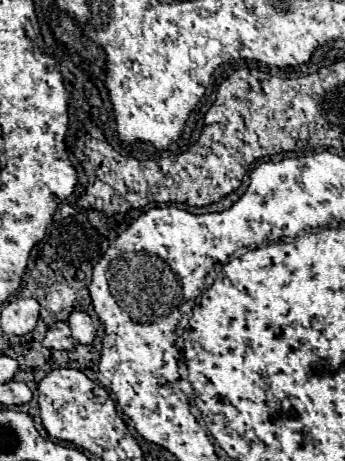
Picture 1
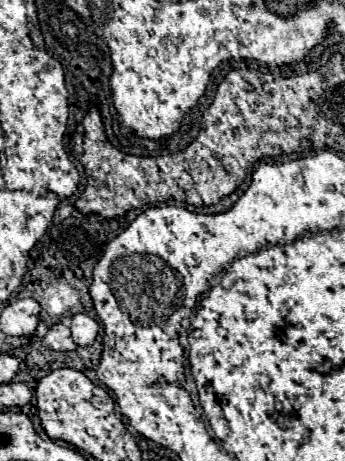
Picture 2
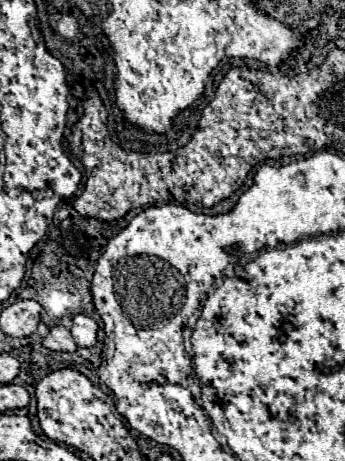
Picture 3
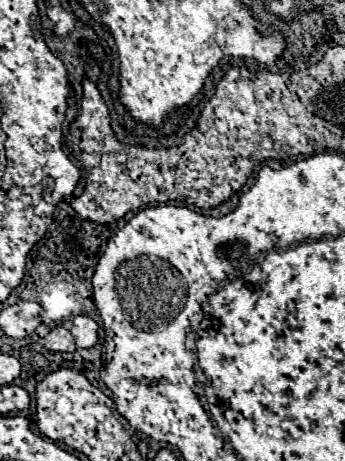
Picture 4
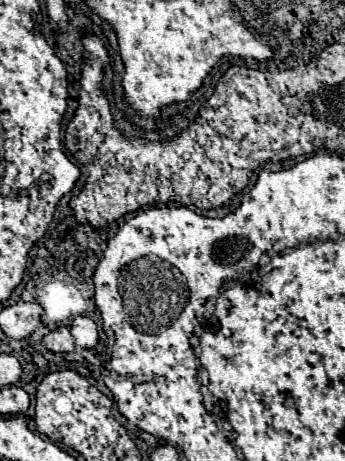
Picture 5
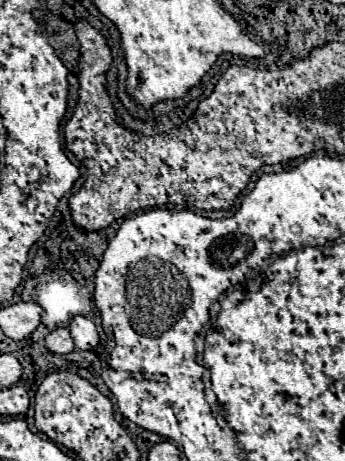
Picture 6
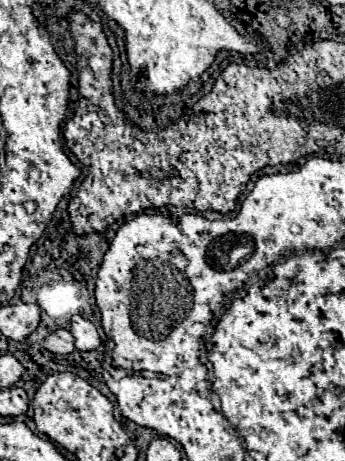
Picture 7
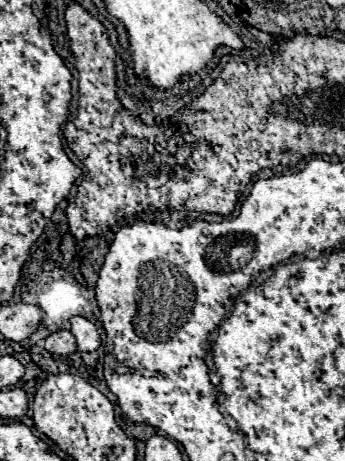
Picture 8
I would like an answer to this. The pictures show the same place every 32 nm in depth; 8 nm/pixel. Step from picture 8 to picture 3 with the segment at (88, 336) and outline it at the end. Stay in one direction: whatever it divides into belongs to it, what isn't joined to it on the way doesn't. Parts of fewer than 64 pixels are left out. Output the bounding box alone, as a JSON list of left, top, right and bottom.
[72,314,98,346]

